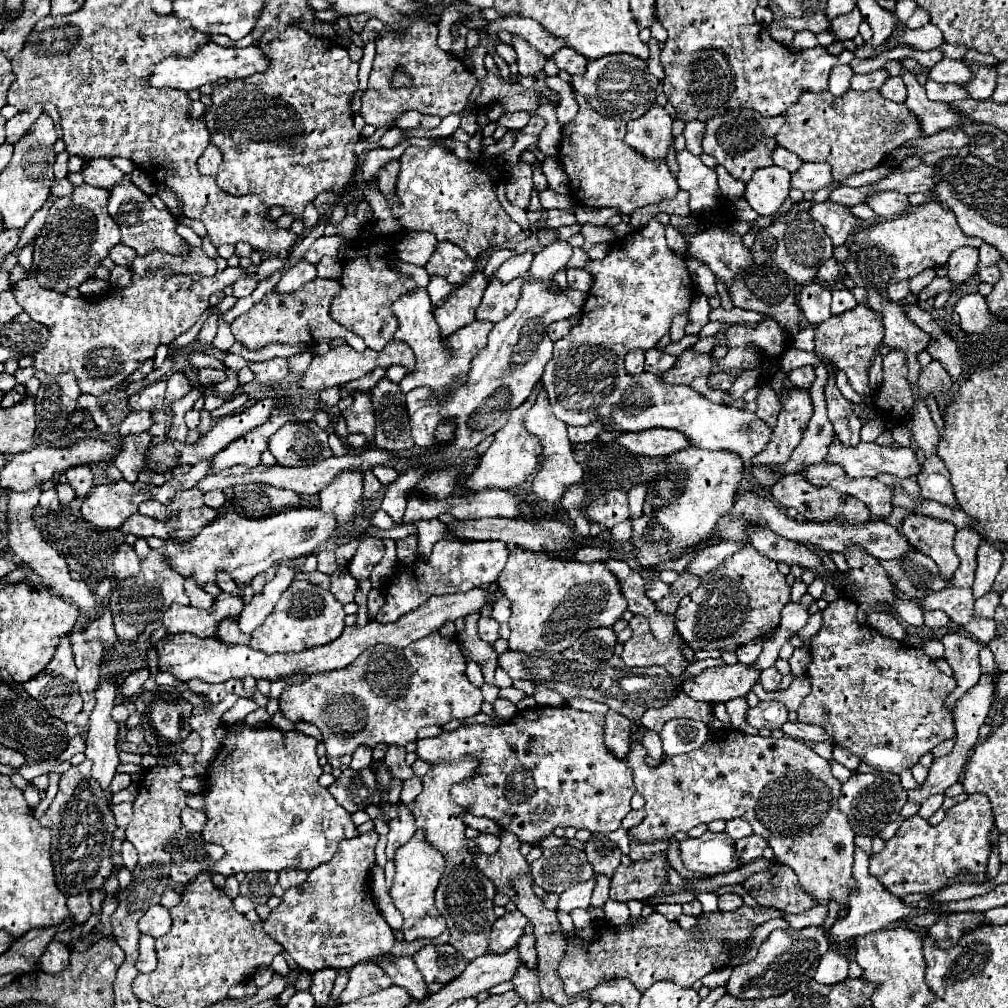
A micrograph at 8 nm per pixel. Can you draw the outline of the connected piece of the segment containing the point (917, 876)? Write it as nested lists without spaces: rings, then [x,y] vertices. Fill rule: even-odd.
[[[972,794],[966,802],[946,810],[946,818],[936,826],[930,826],[928,820],[920,816],[910,816],[886,842],[884,850],[870,858],[870,872],[892,896],[898,898],[906,894],[924,894],[932,898],[932,894],[946,888],[960,872],[970,872],[978,876],[976,884],[984,884],[990,856],[988,834],[992,824],[994,816],[984,794]]]

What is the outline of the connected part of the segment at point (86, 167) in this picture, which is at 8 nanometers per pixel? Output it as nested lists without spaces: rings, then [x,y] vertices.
[[[106,158],[86,160],[82,164],[80,172],[84,174],[84,184],[90,184],[96,188],[106,188],[106,190],[112,190],[112,186],[124,176],[124,172],[120,172],[112,164],[112,160],[106,160]]]

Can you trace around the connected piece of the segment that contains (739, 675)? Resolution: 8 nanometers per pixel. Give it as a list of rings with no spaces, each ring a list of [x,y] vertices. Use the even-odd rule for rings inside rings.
[[[748,664],[716,666],[704,670],[694,680],[684,680],[682,692],[694,700],[704,702],[728,702],[746,696],[752,686],[760,680],[760,670]]]

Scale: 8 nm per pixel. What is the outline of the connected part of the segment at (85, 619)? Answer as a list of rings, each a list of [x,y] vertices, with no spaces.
[[[36,486],[28,492],[10,492],[8,494],[8,544],[12,548],[12,552],[16,554],[16,558],[22,562],[22,564],[28,564],[32,568],[32,572],[36,576],[40,576],[42,582],[48,584],[48,588],[54,592],[54,594],[60,594],[64,600],[68,602],[74,602],[80,606],[80,616],[78,616],[78,624],[86,626],[84,634],[86,638],[102,638],[104,644],[116,644],[116,634],[114,634],[114,626],[112,626],[112,614],[108,608],[104,608],[98,600],[96,600],[96,594],[92,592],[92,588],[86,584],[86,582],[78,582],[78,580],[72,580],[72,576],[68,574],[68,564],[66,560],[56,552],[52,550],[52,546],[48,542],[44,542],[40,530],[36,528],[34,524],[34,518],[32,518],[32,510],[34,506],[38,504],[38,498],[40,498],[40,492],[42,488]]]

